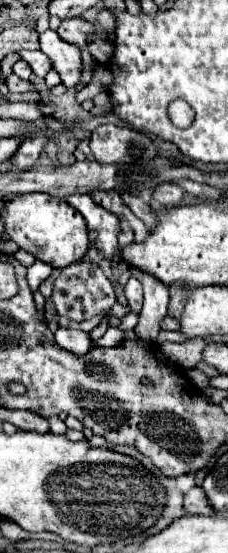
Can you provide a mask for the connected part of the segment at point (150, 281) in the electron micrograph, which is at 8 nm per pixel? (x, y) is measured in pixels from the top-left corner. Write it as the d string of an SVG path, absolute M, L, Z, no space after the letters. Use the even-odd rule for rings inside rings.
M130 266L130 274L138 278L144 286L144 306L134 332L144 342L156 342L160 320L166 316L168 310L168 288L156 276L146 274L134 266Z

